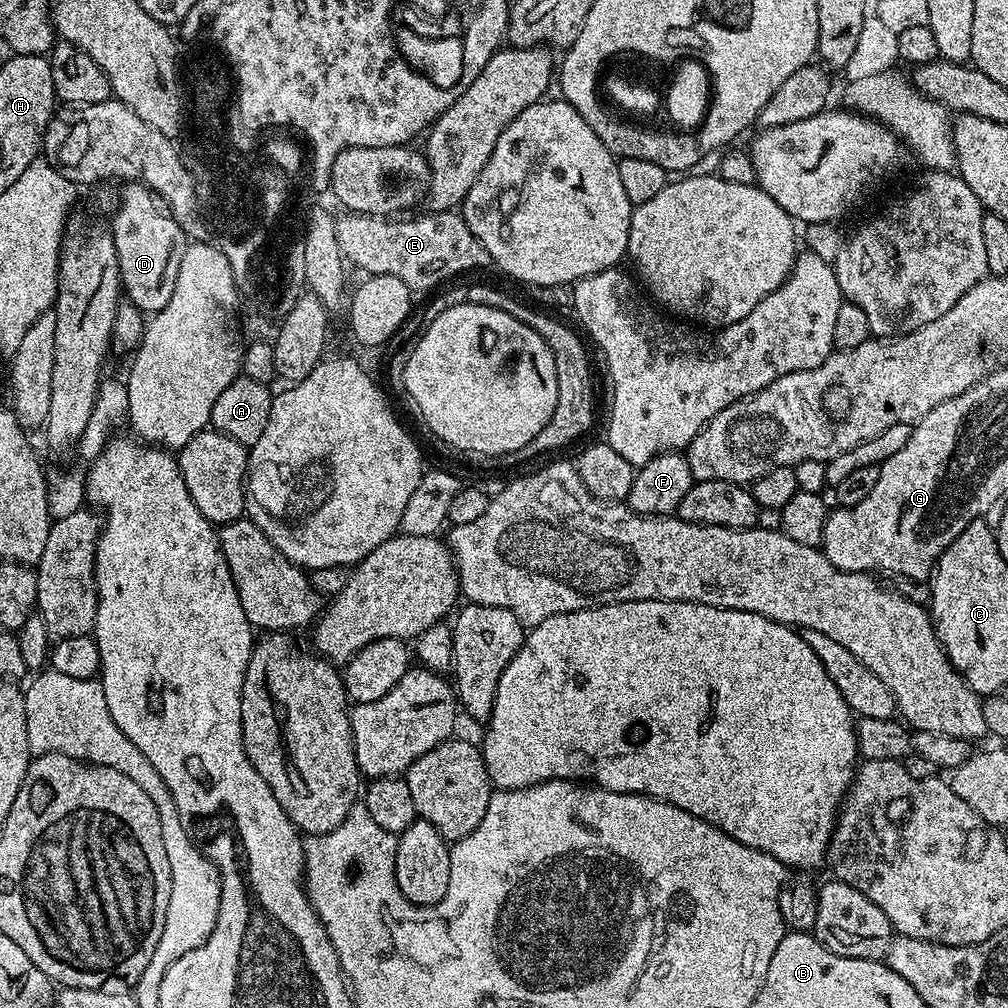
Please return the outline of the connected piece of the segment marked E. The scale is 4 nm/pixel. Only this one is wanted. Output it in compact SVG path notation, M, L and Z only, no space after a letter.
M449 210L447 212L429 212L429 211L425 211L423 213L424 216L416 216L413 218L413 220L404 220L404 219L408 219L408 218L385 218L383 216L367 216L366 214L362 214L361 212L348 212L347 214L344 214L344 217L339 217L339 219L336 220L336 237L338 238L338 246L340 247L339 250L339 255L343 256L345 261L347 261L347 263L349 265L352 264L354 267L356 268L361 268L362 271L364 271L364 274L367 274L368 276L393 276L394 278L402 278L402 282L406 282L406 286L408 288L411 288L413 293L416 294L420 294L420 292L424 292L427 290L427 288L432 288L435 289L437 286L443 285L445 282L448 281L444 281L443 280L448 280L451 278L451 276L456 276L459 274L459 272L468 272L471 270L471 268L484 268L484 267L489 267L490 261L488 258L488 252L485 250L485 248L482 246L482 242L478 239L478 238L474 238L474 234L470 234L470 226L466 226L466 222L464 221L464 217L463 215L461 215L461 213L459 211L456 210Z

